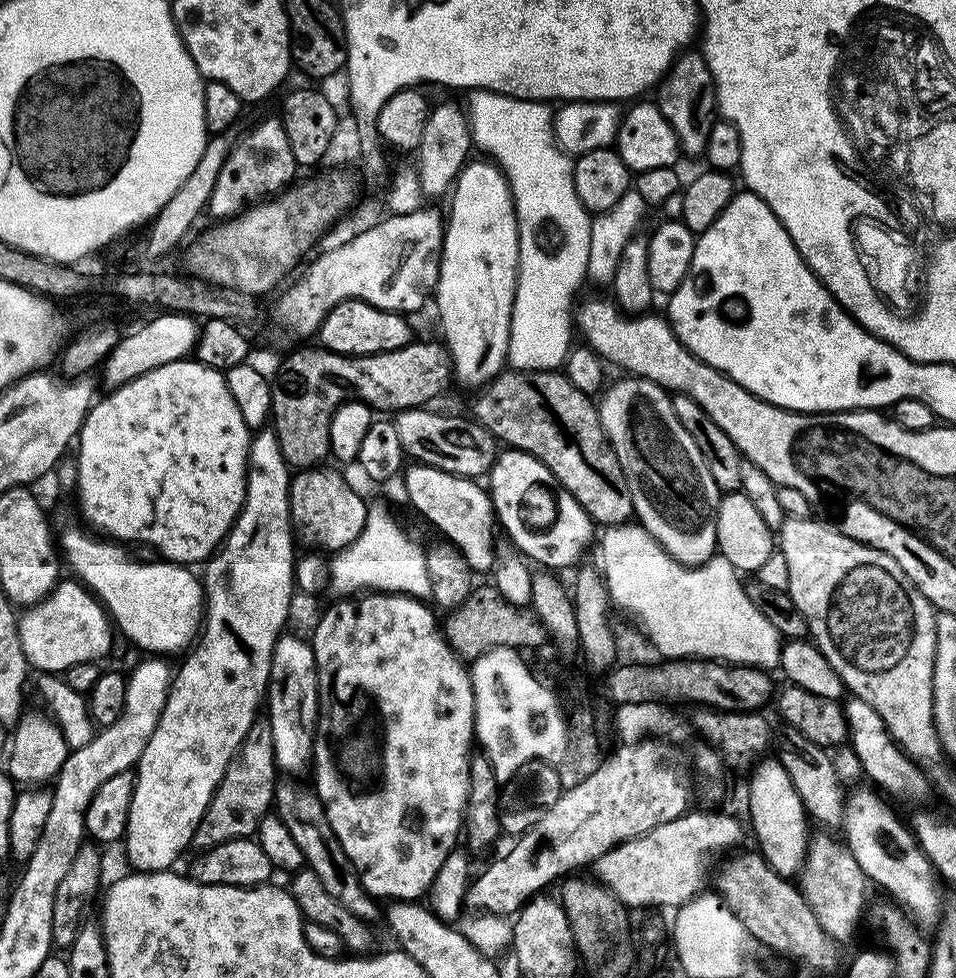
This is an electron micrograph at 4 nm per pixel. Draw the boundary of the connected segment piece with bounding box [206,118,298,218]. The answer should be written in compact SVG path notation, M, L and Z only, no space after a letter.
M283 119L264 120L254 125L248 133L244 132L222 162L221 172L208 200L207 211L220 216L216 218L231 218L245 208L283 192L297 179L296 171L298 165L294 150L290 150L290 138L286 138Z

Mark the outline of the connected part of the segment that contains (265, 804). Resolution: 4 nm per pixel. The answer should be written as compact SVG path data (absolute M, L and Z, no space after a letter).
M257 720L247 732L235 758L228 763L222 782L217 786L206 814L196 827L193 847L207 850L222 842L253 837L275 801L277 783L278 769L273 754L272 731L266 720Z

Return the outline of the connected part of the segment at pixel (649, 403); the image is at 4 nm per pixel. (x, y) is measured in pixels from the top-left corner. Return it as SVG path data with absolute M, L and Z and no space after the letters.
M631 374L617 384L603 389L604 397L598 400L600 421L614 454L624 471L628 493L632 495L632 509L640 527L656 539L679 564L696 568L717 555L716 506L722 499L719 486L710 478L710 470L702 458L702 450L694 446L694 438L686 434L686 426L678 422L678 414L672 405L673 397L667 388L649 380L641 380Z

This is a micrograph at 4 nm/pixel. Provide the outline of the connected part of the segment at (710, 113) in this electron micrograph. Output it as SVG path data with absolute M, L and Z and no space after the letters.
M684 50L655 89L654 103L660 109L662 118L670 122L680 143L681 153L687 156L703 157L708 150L708 139L712 128L718 122L716 106L716 83L710 74L710 66L699 51Z

